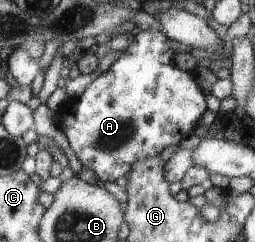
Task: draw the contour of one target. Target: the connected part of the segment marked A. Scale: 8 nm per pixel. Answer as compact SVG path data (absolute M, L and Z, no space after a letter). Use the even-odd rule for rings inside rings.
M141 31L136 35L135 42L130 45L126 51L120 52L120 57L114 62L114 65L112 65L108 71L101 73L87 87L82 95L71 99L68 105L66 105L66 107L59 113L59 125L66 134L73 153L78 155L78 159L83 163L84 168L90 168L92 171L95 171L96 175L103 182L114 182L118 177L122 177L122 175L126 176L139 160L146 160L147 158L159 156L166 147L170 147L170 145L178 145L178 143L182 143L184 139L188 139L188 136L199 126L202 115L208 111L206 94L204 94L200 85L196 83L194 76L190 75L189 71L182 71L180 67L174 65L174 55L176 53L170 47L169 41L169 37L164 32Z

